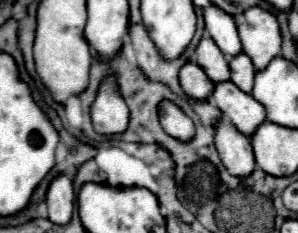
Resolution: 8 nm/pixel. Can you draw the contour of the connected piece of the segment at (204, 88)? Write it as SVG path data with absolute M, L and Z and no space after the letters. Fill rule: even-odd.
M186 63L180 69L180 85L184 89L184 93L194 99L194 101L206 101L214 89L214 83L206 77L206 73L194 65L194 63Z

